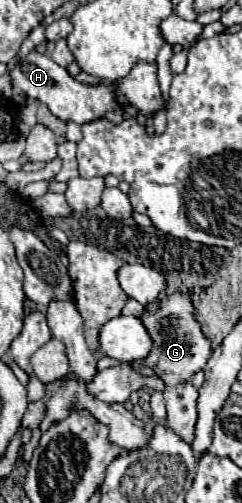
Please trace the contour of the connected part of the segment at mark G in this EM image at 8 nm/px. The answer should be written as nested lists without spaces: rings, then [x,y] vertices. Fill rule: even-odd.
[[[176,291],[162,295],[154,303],[146,305],[146,313],[140,317],[152,339],[152,351],[144,359],[144,365],[152,369],[164,381],[164,399],[168,407],[168,427],[178,433],[184,441],[194,441],[194,423],[198,421],[198,389],[192,385],[192,375],[204,371],[210,355],[212,343],[206,339],[202,325],[194,315],[194,303],[190,291]]]

